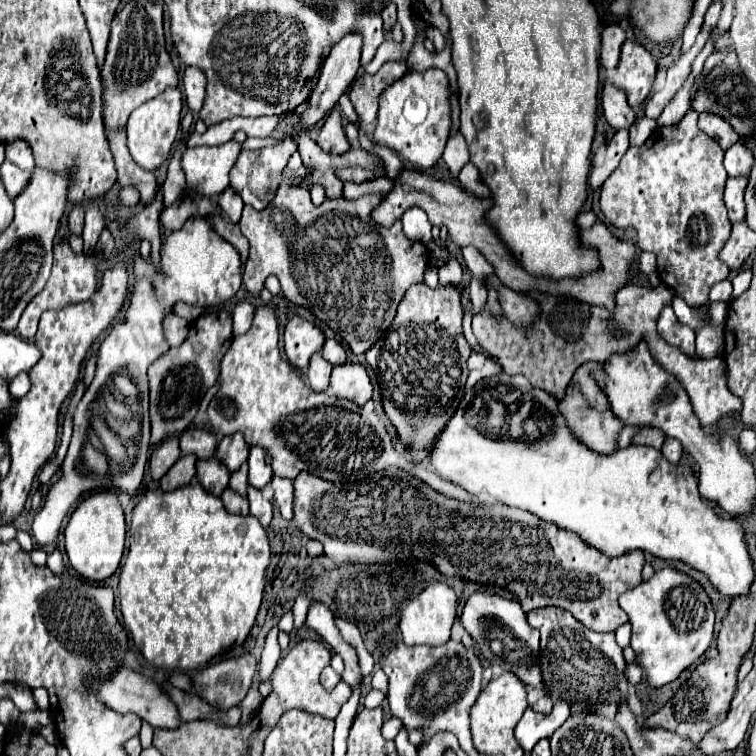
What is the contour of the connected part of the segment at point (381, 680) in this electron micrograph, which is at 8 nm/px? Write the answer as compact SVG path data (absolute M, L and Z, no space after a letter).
M378 668L374 670L372 675L372 688L387 693L388 690L388 679L382 669Z

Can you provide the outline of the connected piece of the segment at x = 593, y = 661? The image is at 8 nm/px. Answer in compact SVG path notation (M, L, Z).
M558 607L530 611L528 623L542 633L540 667L548 691L570 701L574 707L572 713L578 709L598 711L600 715L614 719L618 701L628 689L626 661L622 657L622 649L616 645L614 633L590 631L582 627L582 623L578 623L568 611L558 611Z

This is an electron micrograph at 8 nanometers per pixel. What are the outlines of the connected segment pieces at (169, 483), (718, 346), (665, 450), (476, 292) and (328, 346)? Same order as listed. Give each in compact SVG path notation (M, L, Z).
M182 455L174 467L160 479L162 491L174 491L176 487L188 485L196 475L196 457L194 455Z
M702 325L696 329L696 351L704 359L718 357L718 351L722 351L722 327Z
M666 439L666 447L662 447L662 455L672 461L672 463L678 463L680 457L682 457L682 445L676 441L676 439Z
M476 277L470 279L470 301L472 301L476 313L478 313L478 311L484 307L484 303L486 303L486 285L484 285L480 279L476 279Z
M326 339L324 347L322 347L322 355L326 361L330 361L332 365L342 365L346 363L348 355L346 355L346 349L336 341L336 339Z

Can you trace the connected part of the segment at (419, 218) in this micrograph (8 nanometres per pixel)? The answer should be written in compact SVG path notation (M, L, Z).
M410 207L406 213L406 223L404 223L404 233L408 239L414 239L414 241L422 241L422 243L428 243L432 239L430 235L430 221L426 217L426 213L420 209L420 207Z

